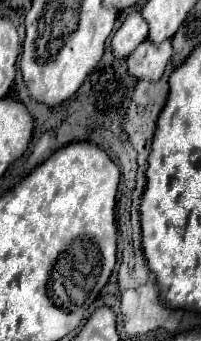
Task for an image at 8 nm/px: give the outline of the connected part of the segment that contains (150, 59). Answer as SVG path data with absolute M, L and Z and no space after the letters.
M170 39L162 41L160 45L154 45L150 41L140 43L132 55L126 59L128 73L136 79L144 81L158 81L166 69L166 63L172 57L172 43Z

